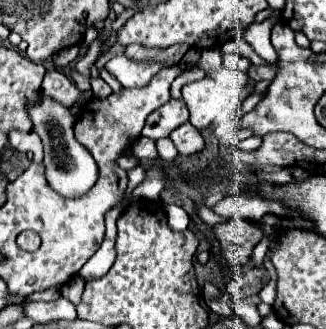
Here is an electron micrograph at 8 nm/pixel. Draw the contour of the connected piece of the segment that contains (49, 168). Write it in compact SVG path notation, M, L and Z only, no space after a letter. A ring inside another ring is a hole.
M34 102L30 106L30 118L34 122L34 132L42 138L44 146L44 174L48 186L64 198L84 196L98 180L98 168L86 146L74 138L74 120L70 110L58 102Z

